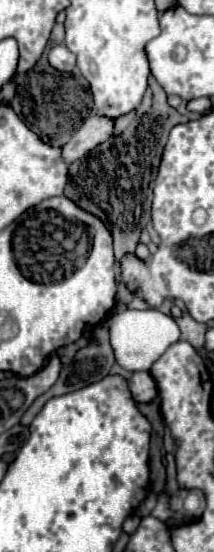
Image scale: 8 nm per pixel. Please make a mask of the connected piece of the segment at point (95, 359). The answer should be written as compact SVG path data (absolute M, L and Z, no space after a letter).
M100 326L94 332L94 342L76 352L74 362L64 366L56 384L48 392L44 392L42 396L38 396L34 400L34 404L22 416L20 424L30 426L30 422L36 418L36 414L42 410L44 402L48 402L50 398L80 390L80 388L94 384L94 382L100 382L104 376L108 376L112 364L114 364L114 352L112 352L110 342L108 342L108 328Z

